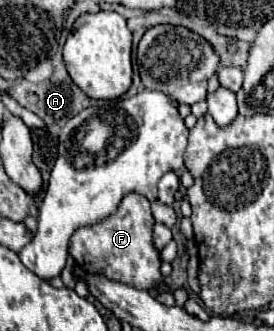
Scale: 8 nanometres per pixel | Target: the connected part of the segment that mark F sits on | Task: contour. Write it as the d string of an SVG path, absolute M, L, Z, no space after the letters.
M128 193L118 205L118 211L94 225L80 227L70 237L70 255L80 267L90 273L104 275L108 279L126 283L136 289L152 291L162 283L160 275L160 249L152 243L154 219L150 203L144 195Z

